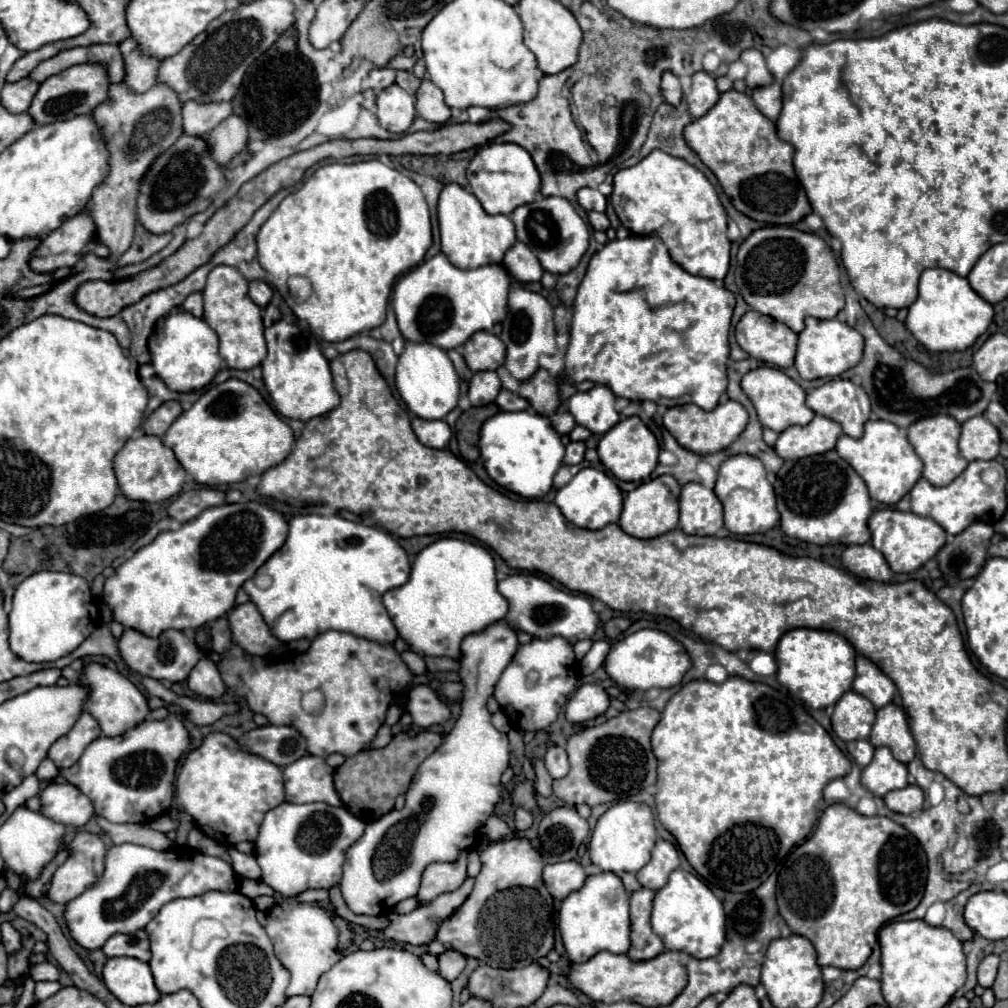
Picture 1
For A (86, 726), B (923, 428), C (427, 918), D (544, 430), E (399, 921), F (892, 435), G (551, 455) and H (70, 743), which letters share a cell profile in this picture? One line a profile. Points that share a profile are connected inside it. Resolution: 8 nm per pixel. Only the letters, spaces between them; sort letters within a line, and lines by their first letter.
A H
B
C E
D G
F

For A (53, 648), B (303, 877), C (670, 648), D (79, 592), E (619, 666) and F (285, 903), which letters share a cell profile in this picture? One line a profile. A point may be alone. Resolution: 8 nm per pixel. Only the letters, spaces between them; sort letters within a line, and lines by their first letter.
A D
B
C E
F

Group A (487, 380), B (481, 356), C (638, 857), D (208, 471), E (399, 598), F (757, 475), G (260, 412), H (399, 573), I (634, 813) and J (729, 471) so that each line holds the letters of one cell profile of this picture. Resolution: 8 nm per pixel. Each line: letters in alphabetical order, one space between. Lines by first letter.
A
B
C I
D G
E
F J
H

